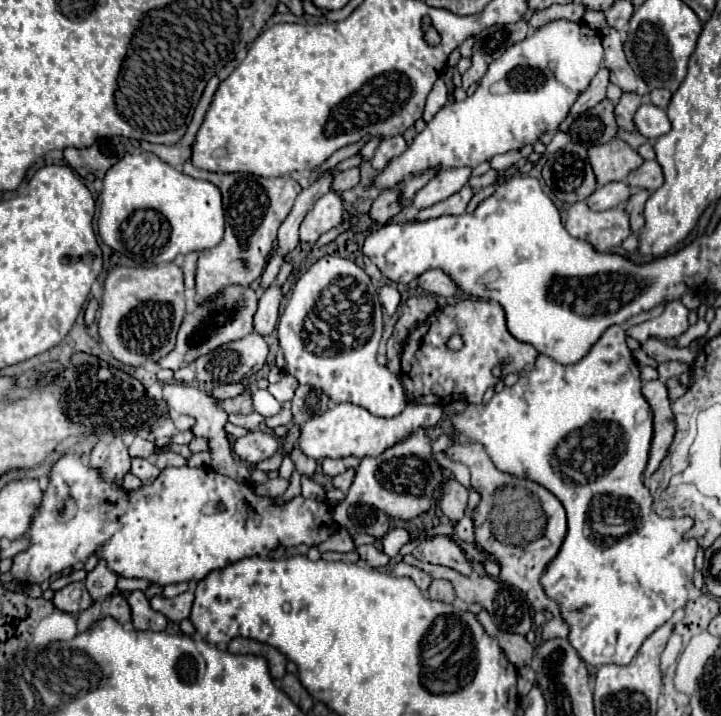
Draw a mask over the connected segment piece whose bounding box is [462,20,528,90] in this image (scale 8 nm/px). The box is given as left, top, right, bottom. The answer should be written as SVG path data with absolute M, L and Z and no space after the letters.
M520 20L516 24L498 24L486 28L478 36L474 36L472 66L462 74L462 88L468 90L470 84L476 84L486 74L486 68L492 62L492 54L502 54L512 44L524 40L526 34L528 34L528 22Z

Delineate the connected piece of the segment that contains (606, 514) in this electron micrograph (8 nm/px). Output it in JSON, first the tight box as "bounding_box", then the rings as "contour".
{"bounding_box":[448,326,698,666],"contour":[[[610,326],[600,340],[588,350],[588,354],[578,360],[576,364],[568,364],[562,366],[558,362],[554,362],[548,356],[538,356],[534,368],[530,372],[526,372],[524,376],[520,376],[520,380],[510,386],[504,388],[502,392],[494,394],[494,398],[488,404],[466,404],[464,412],[452,412],[448,416],[448,420],[452,422],[454,434],[456,436],[466,436],[472,442],[478,442],[480,446],[484,446],[484,450],[488,452],[488,456],[492,458],[492,462],[496,464],[498,470],[514,474],[518,478],[530,478],[538,484],[542,484],[544,488],[548,488],[564,506],[566,516],[568,516],[568,532],[566,538],[558,550],[558,554],[550,560],[550,564],[546,566],[540,584],[544,588],[544,592],[558,602],[560,606],[560,616],[562,620],[568,624],[570,634],[568,634],[568,642],[574,646],[574,650],[578,652],[578,656],[592,666],[602,666],[602,664],[628,664],[638,648],[642,646],[642,642],[664,622],[668,622],[672,618],[672,614],[678,608],[684,608],[688,602],[688,590],[692,586],[692,576],[694,576],[694,556],[698,550],[698,542],[694,538],[684,540],[684,534],[694,526],[692,518],[660,518],[654,510],[652,510],[652,496],[648,492],[648,488],[644,486],[644,468],[648,462],[648,450],[650,450],[650,440],[652,440],[652,412],[650,406],[646,402],[646,398],[640,392],[642,384],[640,384],[640,372],[638,372],[638,364],[634,362],[628,346],[626,346],[626,334],[620,326]]]}

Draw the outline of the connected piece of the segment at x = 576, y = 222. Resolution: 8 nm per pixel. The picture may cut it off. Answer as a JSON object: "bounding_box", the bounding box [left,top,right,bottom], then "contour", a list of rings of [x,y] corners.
{"bounding_box":[566,202,630,252],"contour":[[[576,202],[570,206],[566,216],[566,230],[574,238],[592,244],[598,252],[608,252],[630,236],[628,216],[622,206],[594,212],[586,206],[586,202]]]}

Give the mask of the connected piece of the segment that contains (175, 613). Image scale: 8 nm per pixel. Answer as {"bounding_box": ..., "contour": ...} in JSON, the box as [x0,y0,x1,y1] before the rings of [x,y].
{"bounding_box":[150,590,194,622],"contour":[[[186,590],[174,598],[164,598],[164,596],[154,596],[150,600],[152,608],[162,612],[166,618],[170,618],[172,622],[180,622],[184,618],[190,616],[190,608],[192,608],[192,602],[194,602],[194,592],[192,590]]]}

